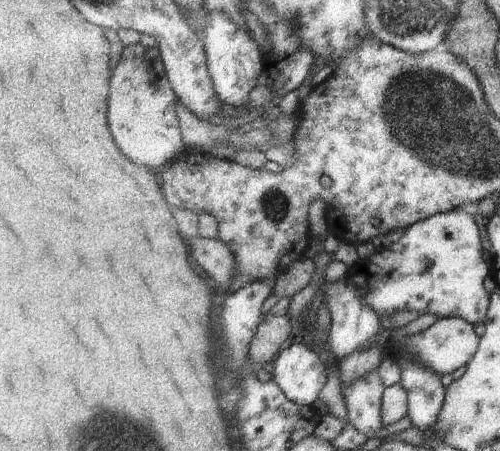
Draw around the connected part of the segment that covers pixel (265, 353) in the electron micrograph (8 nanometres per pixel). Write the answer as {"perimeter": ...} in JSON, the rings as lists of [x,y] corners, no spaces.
{"perimeter":[[[270,312],[259,323],[257,334],[250,344],[250,356],[257,364],[267,364],[283,350],[293,332],[288,315],[276,316]]]}

